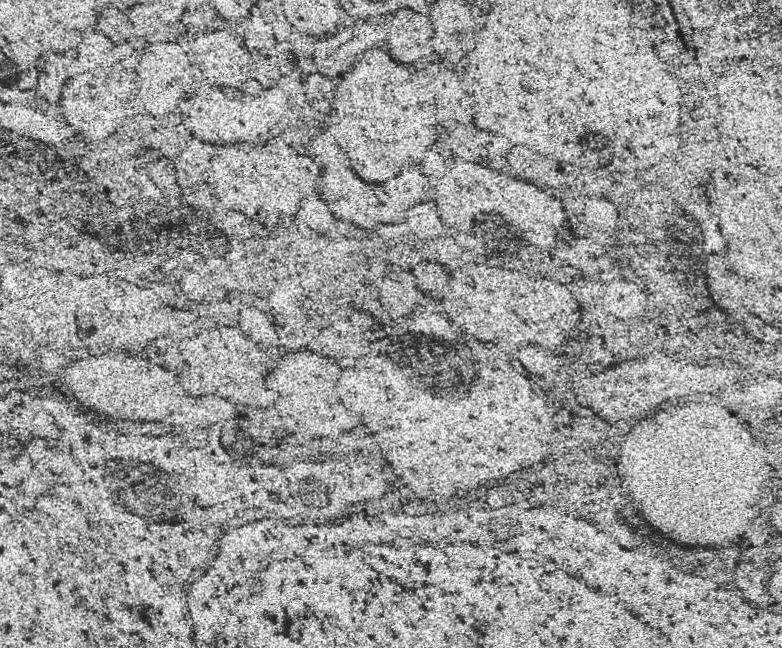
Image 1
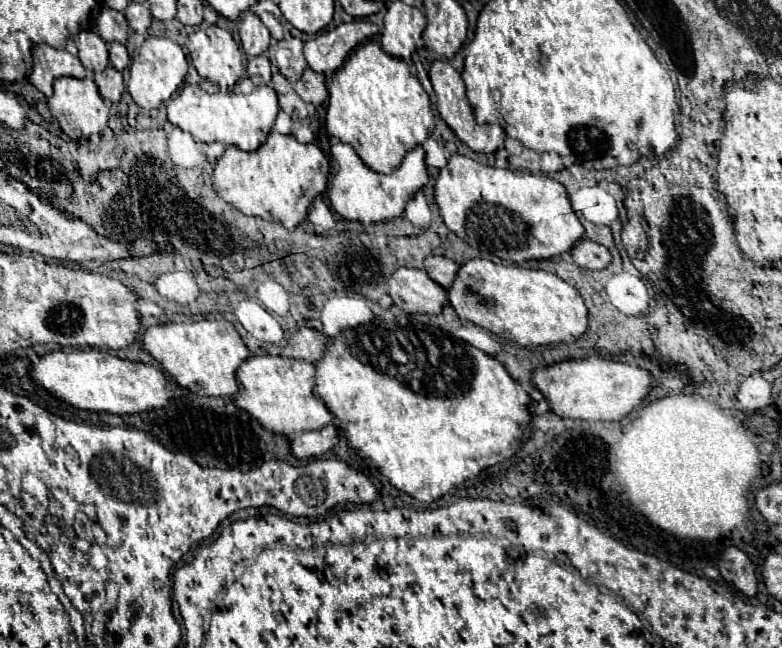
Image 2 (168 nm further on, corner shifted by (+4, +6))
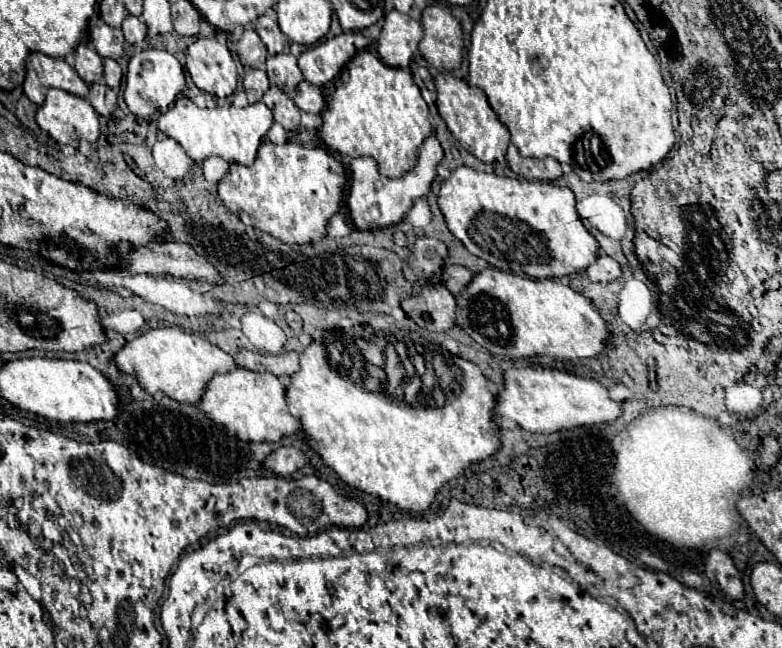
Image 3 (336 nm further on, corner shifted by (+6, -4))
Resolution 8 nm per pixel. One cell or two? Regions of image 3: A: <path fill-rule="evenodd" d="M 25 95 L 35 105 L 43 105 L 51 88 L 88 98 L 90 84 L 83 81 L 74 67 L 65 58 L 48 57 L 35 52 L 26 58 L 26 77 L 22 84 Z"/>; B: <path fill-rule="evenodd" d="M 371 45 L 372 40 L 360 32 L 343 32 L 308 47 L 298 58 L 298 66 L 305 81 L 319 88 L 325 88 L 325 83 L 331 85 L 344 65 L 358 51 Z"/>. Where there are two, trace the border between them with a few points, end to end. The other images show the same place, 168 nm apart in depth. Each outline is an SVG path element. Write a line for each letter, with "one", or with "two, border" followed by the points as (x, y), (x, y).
A: one
B: one

